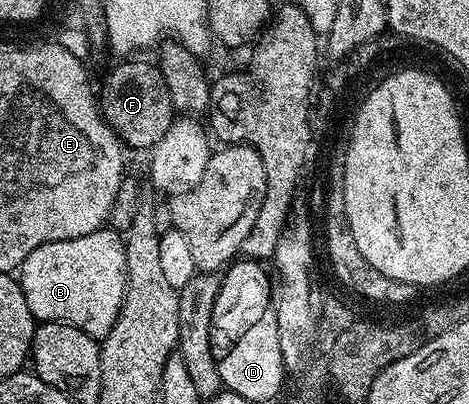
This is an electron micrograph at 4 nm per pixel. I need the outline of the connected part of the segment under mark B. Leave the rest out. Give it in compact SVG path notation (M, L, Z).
M101 228L74 240L42 244L18 268L26 308L30 308L37 323L65 322L97 340L104 339L118 320L127 279L124 240L111 228Z

